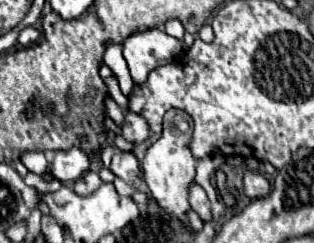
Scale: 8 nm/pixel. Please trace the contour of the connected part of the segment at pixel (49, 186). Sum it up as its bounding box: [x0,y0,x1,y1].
[24,171,62,193]

